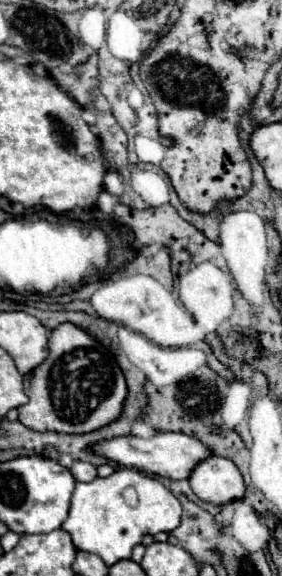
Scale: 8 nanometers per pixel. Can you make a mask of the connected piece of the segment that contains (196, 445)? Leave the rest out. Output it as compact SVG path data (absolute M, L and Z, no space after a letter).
M156 432L150 438L138 438L138 436L116 436L110 440L100 440L90 446L90 452L112 460L124 468L134 468L138 472L156 474L170 480L182 480L188 478L194 470L194 464L198 460L204 460L206 456L212 456L212 452L206 452L206 446L200 440L194 440L192 436L178 434L178 432Z

